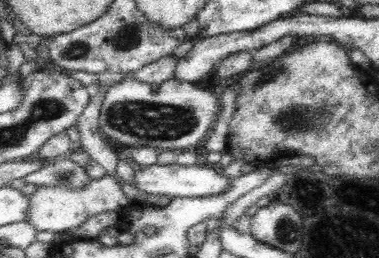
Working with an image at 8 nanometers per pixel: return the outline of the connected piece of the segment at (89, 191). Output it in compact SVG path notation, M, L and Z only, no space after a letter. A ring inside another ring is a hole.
M109 174L100 179L92 179L89 183L77 189L70 189L66 186L39 186L28 197L28 220L26 221L40 232L46 230L46 232L72 233L90 216L104 211L123 210L129 204L122 188L118 185L116 179Z

